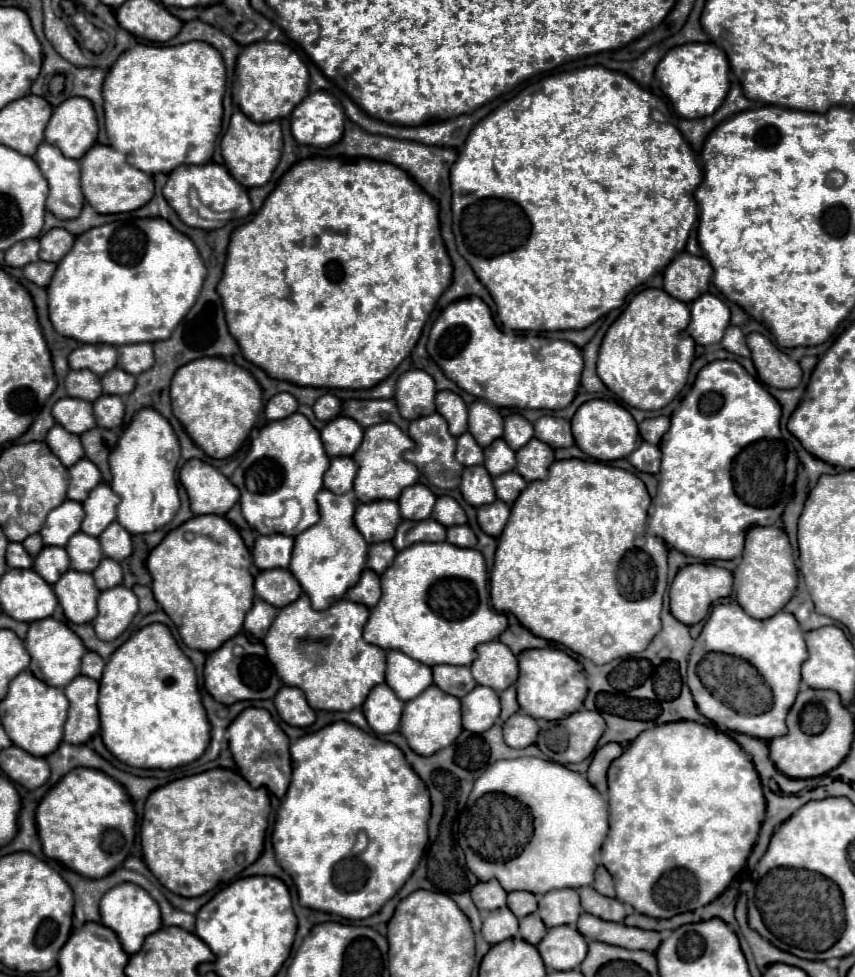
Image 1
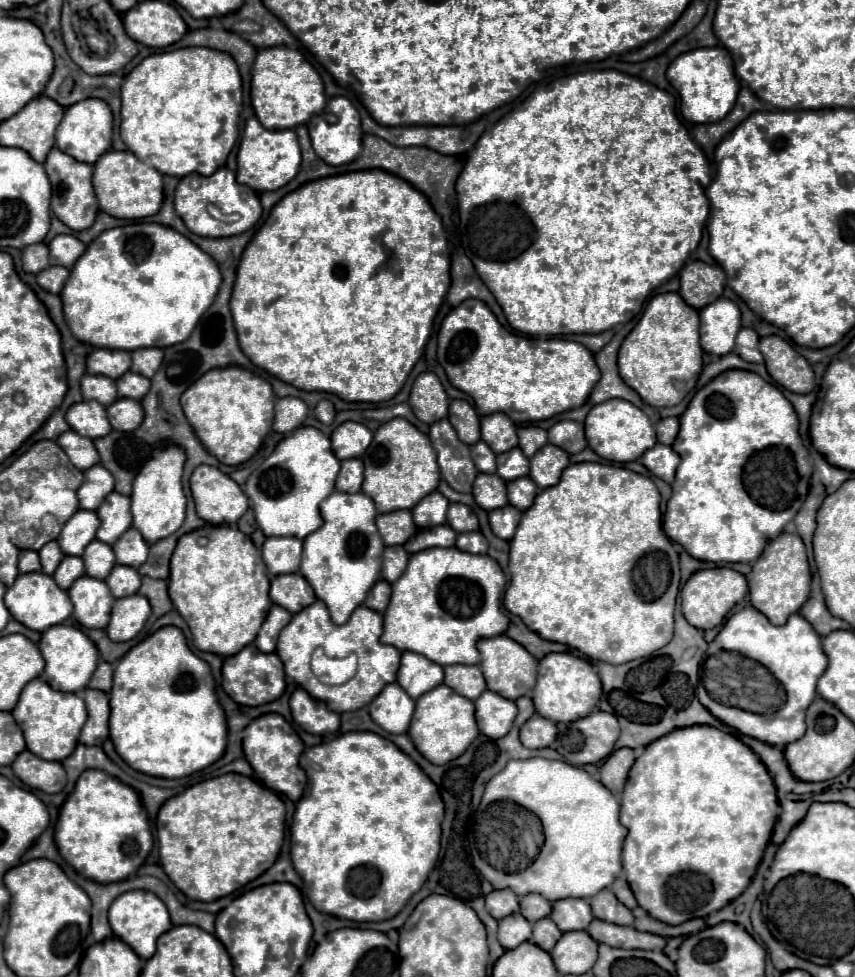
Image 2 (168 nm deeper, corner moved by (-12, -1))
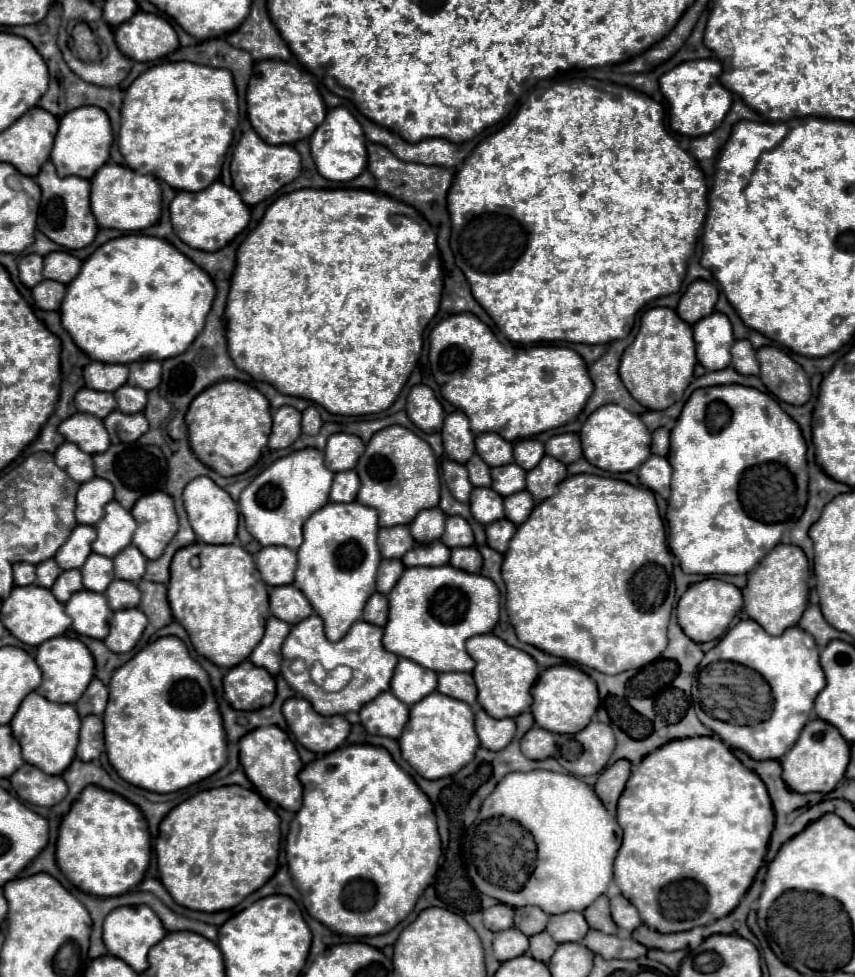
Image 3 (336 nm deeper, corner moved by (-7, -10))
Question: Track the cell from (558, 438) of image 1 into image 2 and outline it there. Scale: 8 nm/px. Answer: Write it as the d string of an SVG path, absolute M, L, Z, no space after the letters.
M560 420L548 430L548 442L556 444L558 448L564 448L564 452L578 454L586 448L584 426L574 420Z

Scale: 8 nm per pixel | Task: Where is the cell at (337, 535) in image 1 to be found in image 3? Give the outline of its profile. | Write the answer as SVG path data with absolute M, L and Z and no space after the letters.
M329 501L303 523L303 543L297 549L297 573L293 585L305 593L315 613L323 619L329 641L339 641L349 627L361 619L367 599L375 593L375 577L381 563L377 531L375 509L355 501Z

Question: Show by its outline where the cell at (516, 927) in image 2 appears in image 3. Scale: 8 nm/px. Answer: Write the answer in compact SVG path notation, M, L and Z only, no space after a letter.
M511 927L511 929L505 929L501 933L495 935L495 941L493 941L493 951L495 951L495 957L497 961L509 961L513 957L519 957L523 953L527 953L529 949L529 937L523 935L519 929Z

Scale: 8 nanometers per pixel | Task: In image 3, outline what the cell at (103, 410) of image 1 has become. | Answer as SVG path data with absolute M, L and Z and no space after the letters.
M113 411L103 419L113 443L135 443L147 429L149 421L143 413Z

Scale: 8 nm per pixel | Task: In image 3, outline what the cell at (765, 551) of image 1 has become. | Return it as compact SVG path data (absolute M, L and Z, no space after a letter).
M779 543L763 561L753 569L747 577L747 587L743 589L743 603L745 613L757 621L767 633L779 635L787 627L793 627L799 623L799 617L803 615L807 607L807 581L809 579L809 561L801 547L797 545L783 545Z

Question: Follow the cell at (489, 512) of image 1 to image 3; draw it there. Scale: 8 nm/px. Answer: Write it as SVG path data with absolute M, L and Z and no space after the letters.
M499 519L491 525L487 525L485 531L487 531L487 545L491 545L491 549L495 549L499 553L505 553L511 537L515 535L515 525L507 519Z

